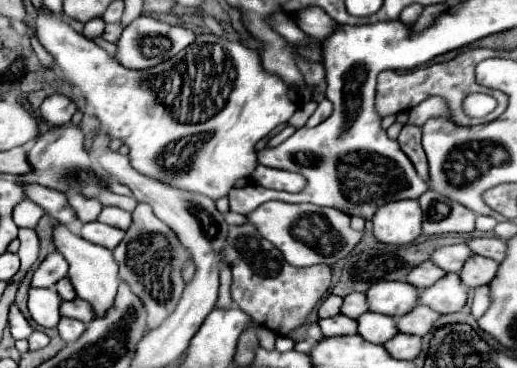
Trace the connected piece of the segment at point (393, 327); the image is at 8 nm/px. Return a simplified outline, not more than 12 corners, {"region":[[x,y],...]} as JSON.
{"region":[[367,312],[357,320],[359,334],[385,344],[399,334],[395,318]]}

